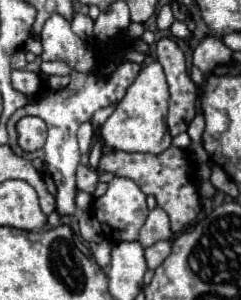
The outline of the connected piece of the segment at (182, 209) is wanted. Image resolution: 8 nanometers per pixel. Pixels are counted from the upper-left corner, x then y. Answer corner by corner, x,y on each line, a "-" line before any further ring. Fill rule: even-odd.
174,145
160,155
122,153
122,151
102,155
96,173
114,173
118,177
128,177
142,189
142,193
154,195
158,201
158,207
162,207
168,213
174,233
178,233
186,225
190,225
196,219
196,215
200,213
200,195
198,195
198,189
194,183
194,169
190,167
186,153

